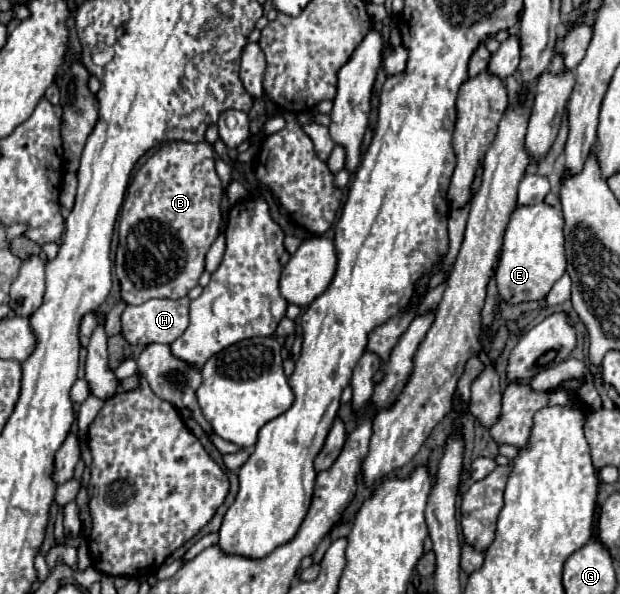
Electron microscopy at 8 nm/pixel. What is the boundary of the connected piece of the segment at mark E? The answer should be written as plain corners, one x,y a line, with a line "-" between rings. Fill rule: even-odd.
545,202
535,206
519,206
507,224
501,262
495,274
499,296
507,304
537,302
545,298
551,286
565,272
565,250
563,250
563,214
559,208
547,206

